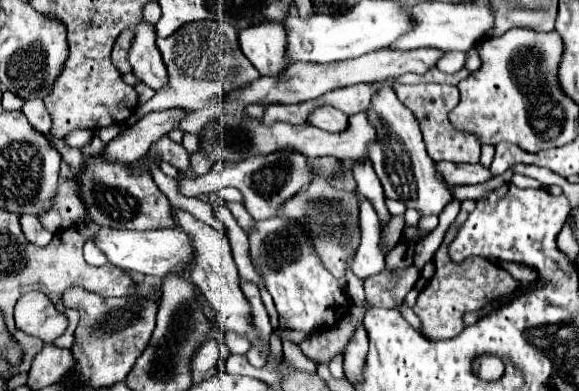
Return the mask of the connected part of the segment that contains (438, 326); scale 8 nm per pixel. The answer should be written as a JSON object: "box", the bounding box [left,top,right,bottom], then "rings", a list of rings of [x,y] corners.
{"box":[415,200,519,340],"rings":[[[465,200],[461,203],[457,219],[449,226],[443,244],[439,246],[439,250],[433,254],[433,264],[435,264],[435,276],[427,282],[427,286],[419,292],[417,296],[417,306],[415,312],[423,324],[423,332],[425,336],[429,336],[431,340],[445,340],[445,338],[455,338],[457,334],[463,332],[465,322],[463,316],[467,312],[475,312],[485,308],[487,304],[511,294],[513,290],[519,290],[517,280],[503,270],[501,266],[497,266],[495,262],[487,260],[487,258],[467,258],[463,264],[453,264],[447,256],[447,248],[449,242],[455,238],[459,228],[467,220],[469,214],[475,209],[476,202],[473,200]]]}

